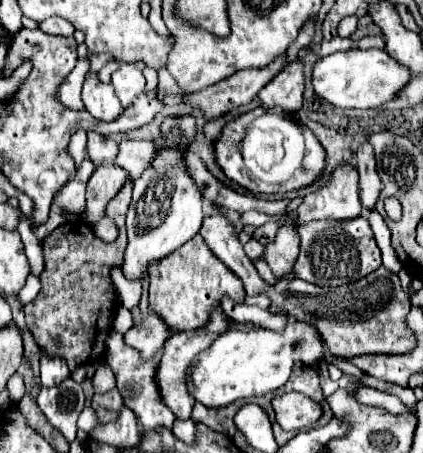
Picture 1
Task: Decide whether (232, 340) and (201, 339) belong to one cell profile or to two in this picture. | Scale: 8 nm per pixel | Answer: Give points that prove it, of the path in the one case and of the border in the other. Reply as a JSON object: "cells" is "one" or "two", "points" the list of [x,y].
{"cells":"two","points":[[191,365],[200,352],[206,351],[206,348],[209,348],[214,343],[214,340],[217,340],[218,336],[221,336],[229,329]]}

